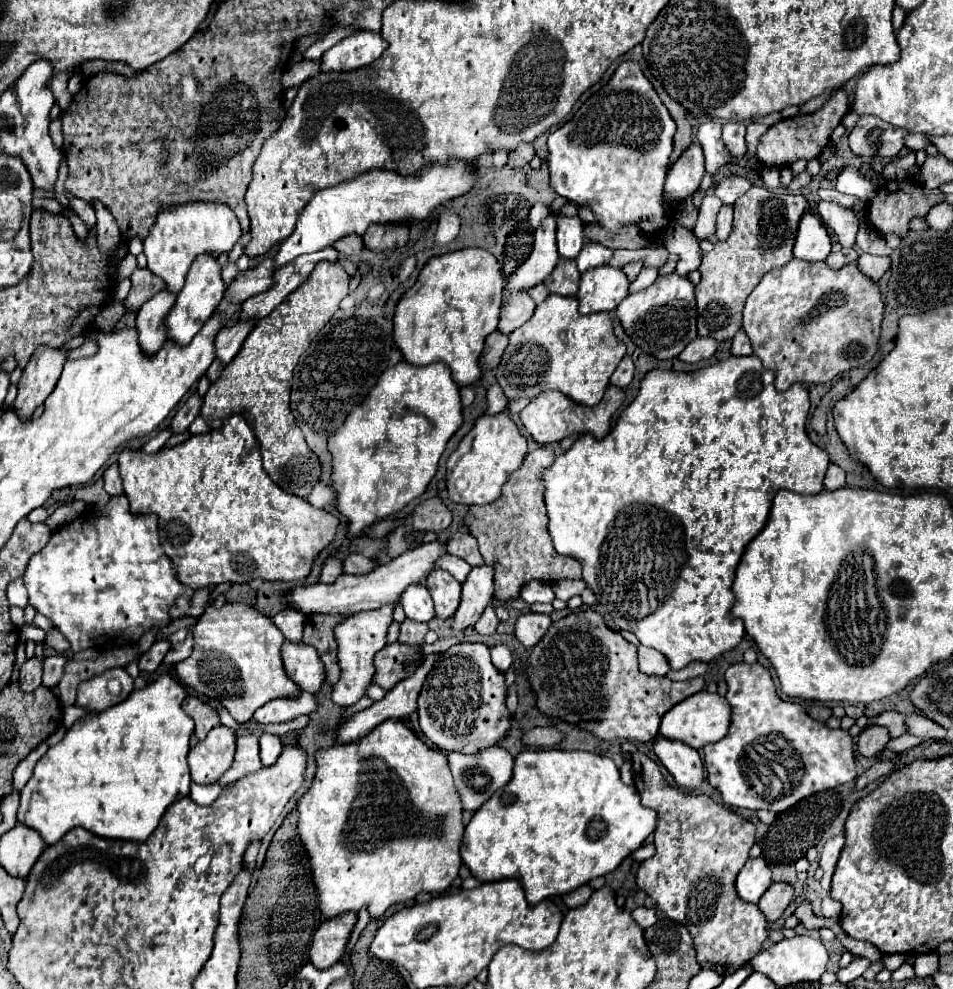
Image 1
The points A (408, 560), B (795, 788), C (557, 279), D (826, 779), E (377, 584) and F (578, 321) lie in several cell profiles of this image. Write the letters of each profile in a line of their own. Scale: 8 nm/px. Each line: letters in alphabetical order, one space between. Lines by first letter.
A E
B D
C
F

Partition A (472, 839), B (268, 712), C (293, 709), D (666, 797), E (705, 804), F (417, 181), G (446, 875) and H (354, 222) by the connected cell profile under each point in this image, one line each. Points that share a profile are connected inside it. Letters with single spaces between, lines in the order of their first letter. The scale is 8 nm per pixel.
A
B C
D E
F H
G

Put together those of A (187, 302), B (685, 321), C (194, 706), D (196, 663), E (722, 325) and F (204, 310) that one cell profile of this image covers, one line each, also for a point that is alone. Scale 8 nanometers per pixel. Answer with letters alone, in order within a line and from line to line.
A F
B
C
D
E

